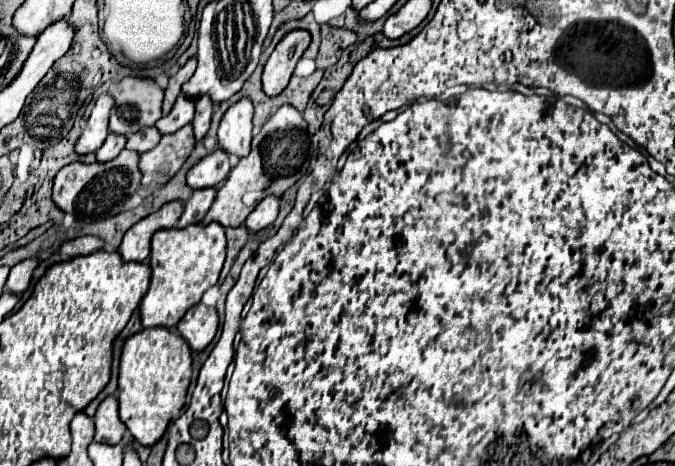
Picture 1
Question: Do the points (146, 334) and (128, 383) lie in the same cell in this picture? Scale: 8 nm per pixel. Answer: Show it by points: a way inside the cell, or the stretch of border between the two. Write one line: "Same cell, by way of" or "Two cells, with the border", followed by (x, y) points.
Same cell, by way of (134, 344), (126, 382)

